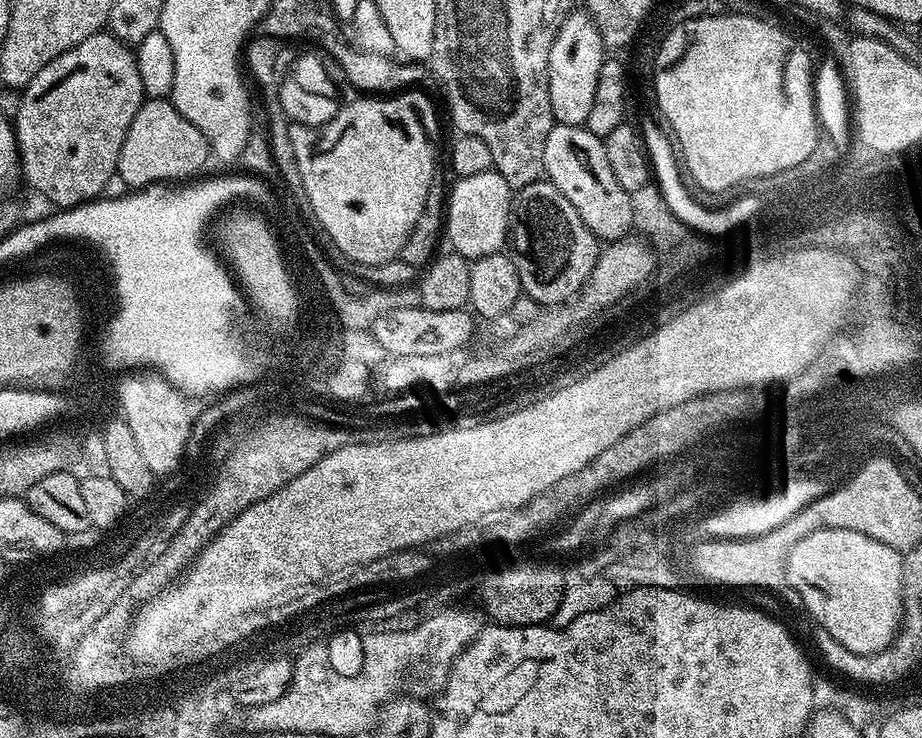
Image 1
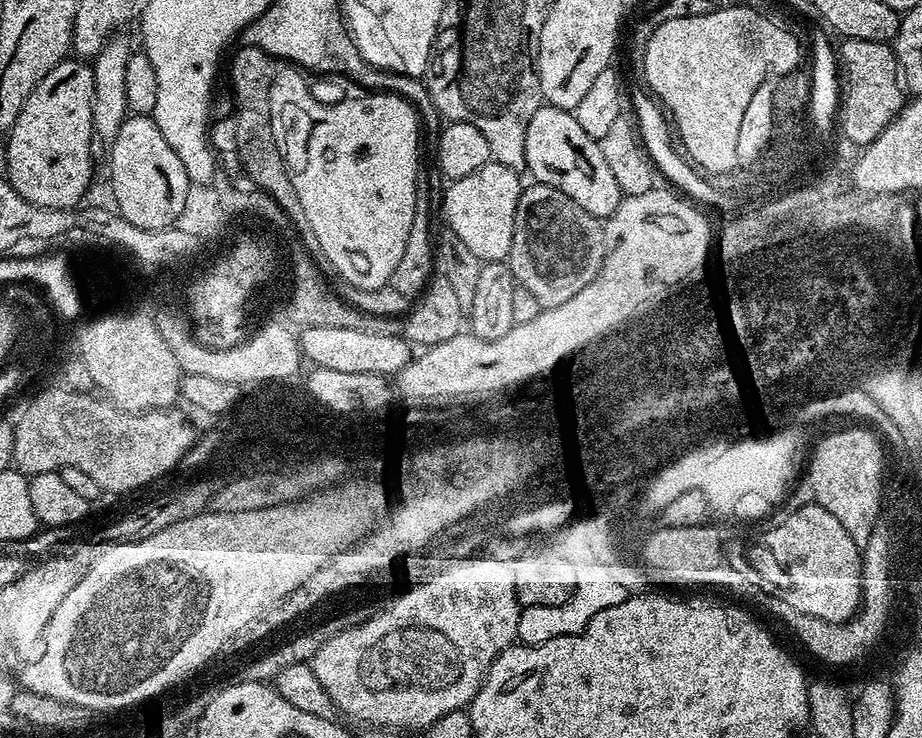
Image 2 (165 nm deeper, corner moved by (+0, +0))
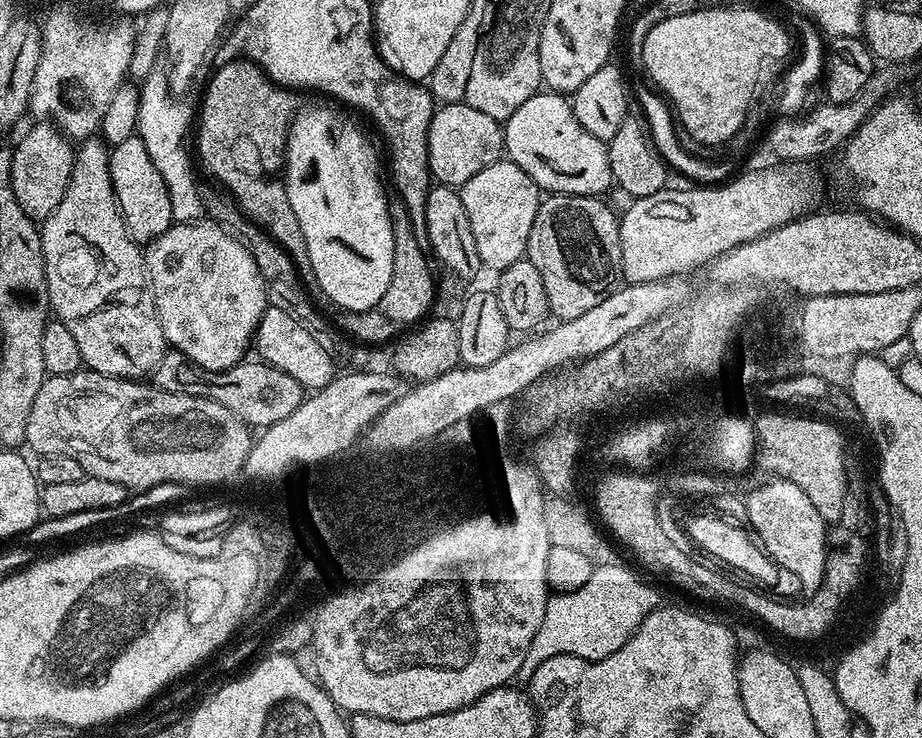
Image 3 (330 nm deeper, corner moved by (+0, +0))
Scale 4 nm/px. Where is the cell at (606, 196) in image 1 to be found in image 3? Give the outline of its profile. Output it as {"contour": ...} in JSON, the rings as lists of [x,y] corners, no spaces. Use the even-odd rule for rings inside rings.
{"contour":[[[541,90],[530,97],[508,120],[503,121],[504,152],[539,188],[548,194],[595,196],[613,187],[612,171],[605,141],[594,138],[574,118],[569,97]]]}

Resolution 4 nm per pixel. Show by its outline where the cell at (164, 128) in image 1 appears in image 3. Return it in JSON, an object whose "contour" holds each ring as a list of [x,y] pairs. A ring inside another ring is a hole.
{"contour":[[[139,135],[126,138],[126,142],[111,149],[110,178],[116,191],[116,200],[120,203],[120,213],[124,216],[124,225],[137,244],[148,244],[173,225],[170,194],[166,190],[166,182],[162,182],[158,166],[150,162],[150,154],[146,154],[146,146]]]}

